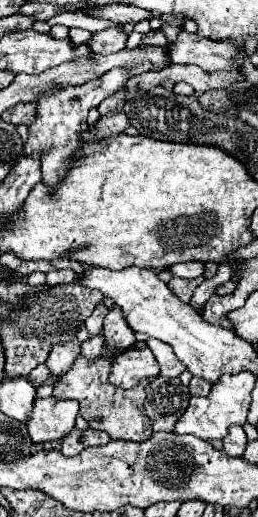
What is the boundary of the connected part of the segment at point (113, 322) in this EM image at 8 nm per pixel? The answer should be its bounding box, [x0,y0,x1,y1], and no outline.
[103,307,135,351]

